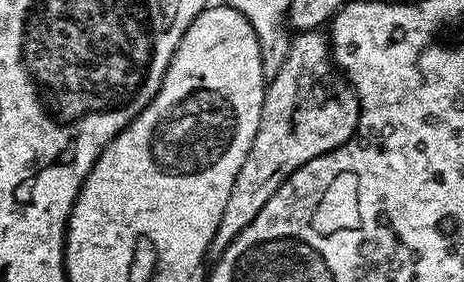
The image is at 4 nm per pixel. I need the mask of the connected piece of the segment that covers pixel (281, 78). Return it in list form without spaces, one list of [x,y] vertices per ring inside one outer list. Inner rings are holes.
[[[320,29],[298,33],[290,41],[283,68],[279,68],[277,75],[266,85],[259,128],[255,140],[251,140],[251,152],[247,152],[239,176],[235,176],[231,197],[223,207],[223,220],[219,220],[208,257],[213,260],[221,258],[235,236],[239,236],[239,232],[263,212],[263,204],[279,192],[285,181],[303,164],[345,145],[356,134],[360,119],[361,102],[357,99],[357,91],[334,65],[328,37]]]

